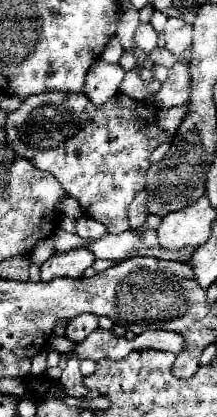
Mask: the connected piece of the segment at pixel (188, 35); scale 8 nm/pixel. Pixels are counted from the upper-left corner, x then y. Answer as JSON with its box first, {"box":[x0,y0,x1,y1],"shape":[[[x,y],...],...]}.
{"box":[166,19,192,55],"shape":[[[168,19],[166,23],[166,49],[174,55],[184,53],[192,45],[192,25],[180,19]]]}

